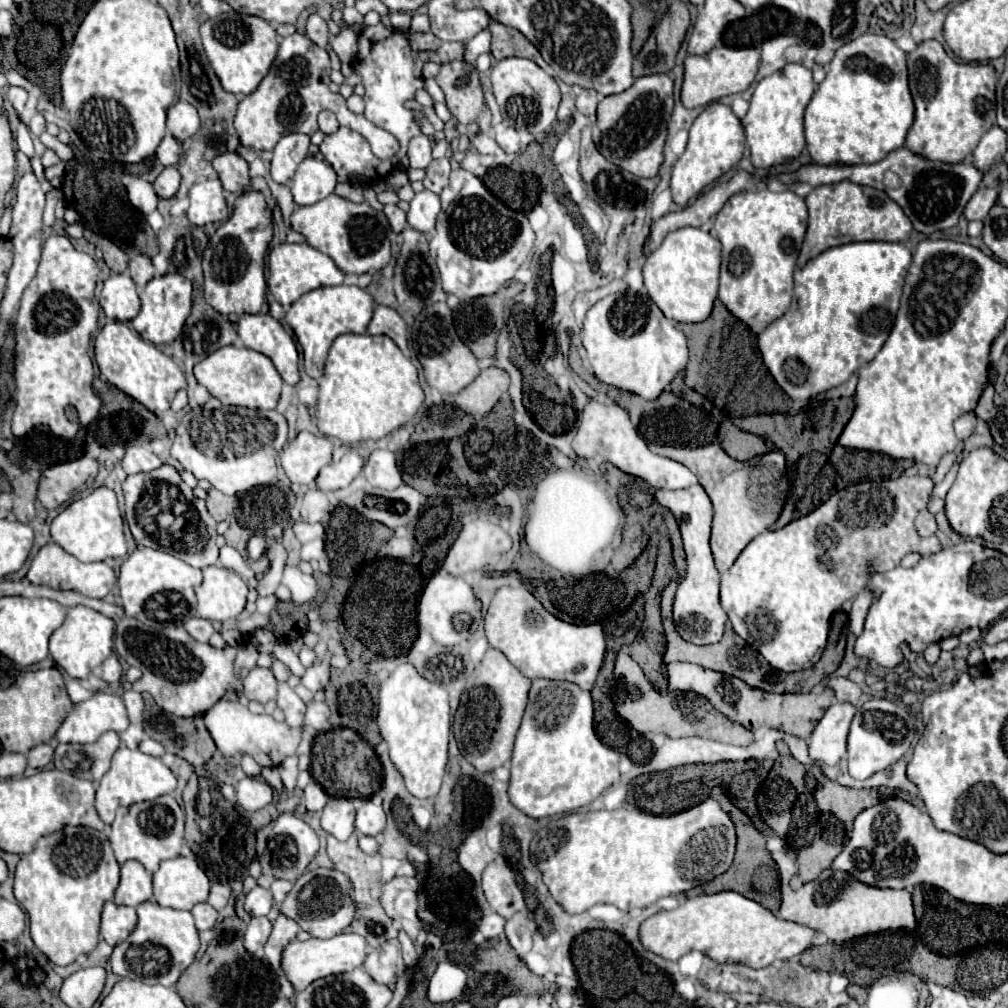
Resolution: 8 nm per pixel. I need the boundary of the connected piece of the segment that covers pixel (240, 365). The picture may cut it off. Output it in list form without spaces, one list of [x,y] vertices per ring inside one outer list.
[[[233,344],[223,346],[213,354],[209,354],[205,360],[201,360],[195,366],[195,378],[223,404],[261,408],[261,410],[273,410],[279,402],[283,388],[283,378],[279,376],[277,368],[265,354],[249,348],[237,348]]]

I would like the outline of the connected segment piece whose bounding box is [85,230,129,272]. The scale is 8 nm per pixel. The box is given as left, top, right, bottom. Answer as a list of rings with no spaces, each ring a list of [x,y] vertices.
[[[91,230],[85,232],[85,238],[91,240],[91,242],[103,252],[103,260],[105,260],[105,264],[107,264],[113,272],[123,272],[123,270],[127,268],[127,262],[129,262],[127,254],[125,254],[121,248],[117,248],[111,240],[107,240],[107,238],[99,236],[99,234],[93,234]]]

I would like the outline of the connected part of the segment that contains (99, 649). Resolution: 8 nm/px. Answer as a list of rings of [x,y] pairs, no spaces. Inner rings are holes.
[[[73,606],[69,608],[65,622],[51,634],[49,654],[71,678],[87,678],[93,668],[113,654],[113,636],[115,624],[111,618],[87,606]]]

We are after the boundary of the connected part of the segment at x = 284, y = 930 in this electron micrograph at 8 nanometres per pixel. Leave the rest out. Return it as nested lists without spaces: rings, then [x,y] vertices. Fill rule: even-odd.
[[[279,914],[279,918],[273,922],[273,932],[271,932],[271,936],[269,936],[267,944],[265,944],[265,956],[267,956],[269,964],[275,968],[277,976],[279,976],[279,980],[281,980],[283,994],[285,994],[287,998],[293,998],[295,992],[293,992],[291,982],[285,978],[285,974],[283,974],[283,970],[281,970],[281,960],[283,960],[283,950],[285,950],[285,946],[287,946],[291,940],[297,938],[297,932],[299,932],[297,922],[295,922],[295,920],[289,920],[289,918],[283,916],[283,914]]]

